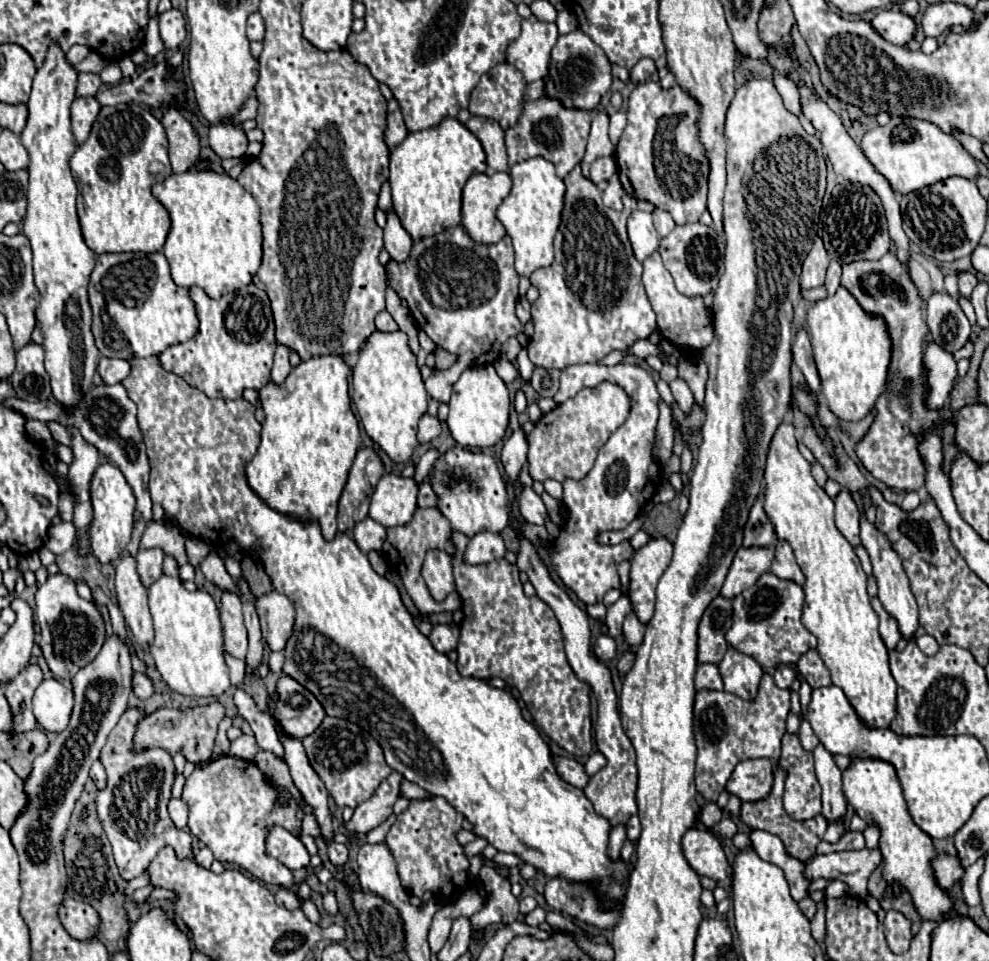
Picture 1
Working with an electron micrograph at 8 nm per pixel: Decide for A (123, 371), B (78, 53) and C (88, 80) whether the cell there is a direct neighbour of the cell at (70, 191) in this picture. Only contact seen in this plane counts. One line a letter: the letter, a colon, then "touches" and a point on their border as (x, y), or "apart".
A: touches (97, 363)
B: touches (68, 60)
C: touches (77, 84)

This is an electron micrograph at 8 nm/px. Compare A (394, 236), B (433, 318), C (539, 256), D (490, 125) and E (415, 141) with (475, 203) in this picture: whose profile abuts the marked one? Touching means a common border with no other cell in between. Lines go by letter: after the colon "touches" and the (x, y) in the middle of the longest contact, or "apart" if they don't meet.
A: apart
B: touches (477, 241)
C: touches (502, 202)
D: touches (495, 171)
E: touches (462, 192)

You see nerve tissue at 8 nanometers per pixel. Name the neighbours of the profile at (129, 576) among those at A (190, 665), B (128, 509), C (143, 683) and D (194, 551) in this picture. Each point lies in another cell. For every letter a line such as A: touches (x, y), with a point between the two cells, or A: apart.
A: touches (151, 618)
B: touches (119, 557)
C: apart
D: apart

